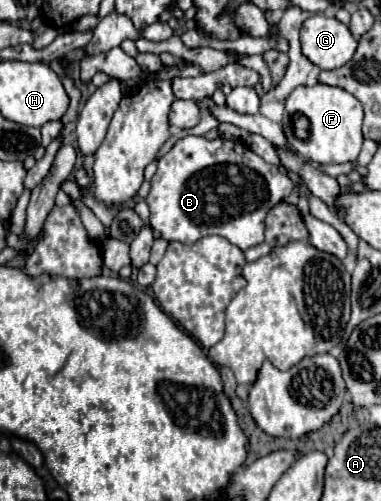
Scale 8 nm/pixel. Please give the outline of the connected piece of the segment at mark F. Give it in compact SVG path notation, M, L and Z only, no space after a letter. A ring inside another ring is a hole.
M316 83L314 87L296 87L292 95L286 99L286 113L284 113L284 133L290 143L290 147L296 149L298 155L304 159L310 159L320 165L328 163L352 163L358 159L358 153L362 149L362 105L360 101L340 89L340 87L330 87L330 85L320 85ZM294 115L304 115L310 121L308 127L308 139L300 139L294 133Z

